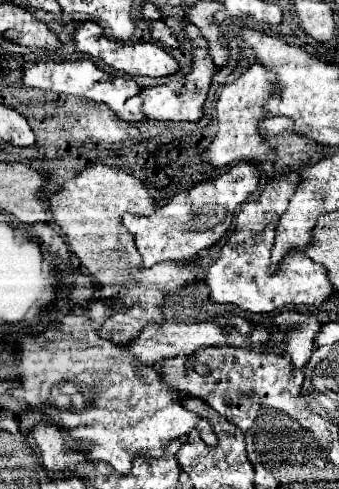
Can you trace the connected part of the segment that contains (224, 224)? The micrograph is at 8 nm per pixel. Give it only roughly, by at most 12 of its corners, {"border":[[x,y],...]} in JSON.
{"border":[[239,163],[175,195],[125,215],[143,267],[213,247],[257,191]]}

